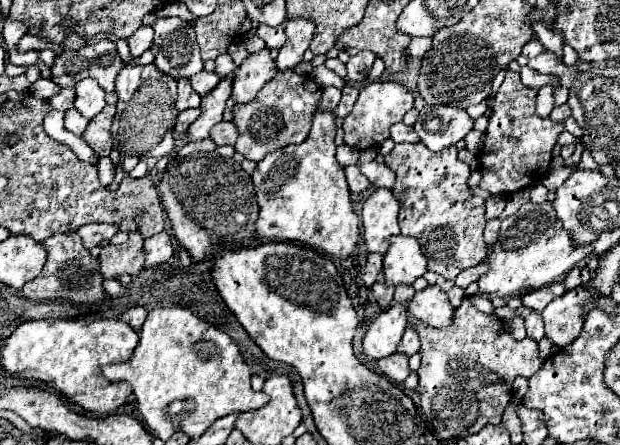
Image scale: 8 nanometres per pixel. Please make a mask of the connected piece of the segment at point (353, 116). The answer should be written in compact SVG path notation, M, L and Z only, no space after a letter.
M372 81L366 87L360 89L358 101L354 103L350 115L344 119L344 141L350 147L356 149L370 149L380 145L384 139L390 137L390 127L394 123L400 123L402 117L414 107L414 93L408 91L404 85L400 83L392 83L392 81Z

